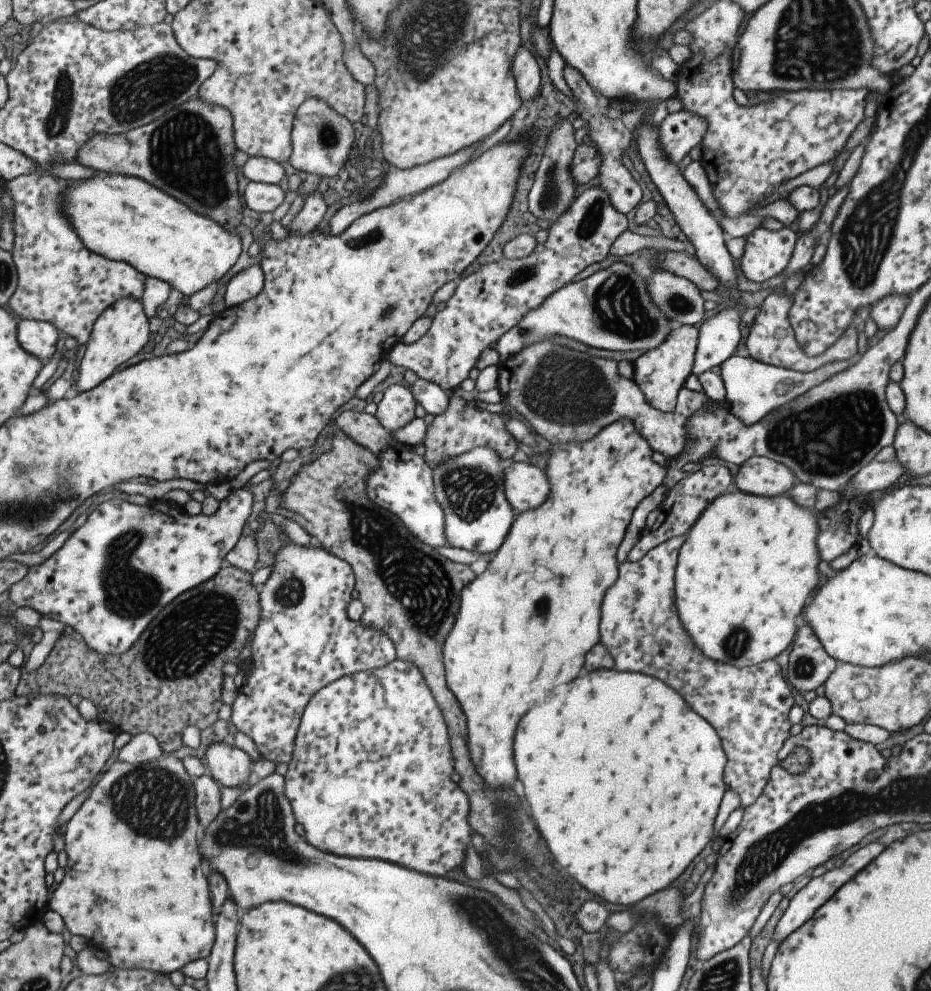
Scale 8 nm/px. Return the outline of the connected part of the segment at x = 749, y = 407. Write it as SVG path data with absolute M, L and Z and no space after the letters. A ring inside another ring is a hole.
M856 351L851 358L821 365L808 373L796 373L773 365L766 365L749 356L733 354L718 364L719 376L724 384L724 404L730 414L733 413L733 416L736 416L743 424L753 424L769 411L774 411L778 406L791 402L828 376L845 370L853 362L857 362L859 357L862 357L862 354Z

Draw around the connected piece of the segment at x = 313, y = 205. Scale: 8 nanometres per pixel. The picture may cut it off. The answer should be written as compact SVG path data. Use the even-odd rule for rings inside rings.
M317 189L306 194L306 199L299 204L295 219L285 227L287 232L308 233L316 229L325 214L325 202Z

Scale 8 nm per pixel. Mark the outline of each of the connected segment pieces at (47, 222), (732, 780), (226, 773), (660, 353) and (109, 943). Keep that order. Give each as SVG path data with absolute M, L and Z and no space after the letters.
M37 174L20 175L7 182L7 190L13 199L14 245L10 251L16 268L17 280L13 294L7 304L11 312L15 312L21 319L47 321L65 335L71 336L78 344L74 349L73 359L66 361L66 368L62 375L46 390L45 394L50 402L62 398L73 382L72 371L75 369L78 356L90 335L93 321L115 300L122 296L137 297L140 300L143 290L143 274L137 272L132 266L121 261L110 261L98 254L89 252L70 224L62 218L60 211L60 194L68 187L70 180L61 180L51 176L37 176Z
M679 535L661 544L655 546L648 550L639 560L636 561L623 561L618 564L618 575L615 584L609 588L609 592L605 592L605 598L603 598L603 604L601 604L601 620L599 621L599 643L603 644L607 648L607 652L611 654L613 662L615 662L615 670L629 670L629 672L641 672L641 674L649 674L653 678L659 678L661 682L665 682L667 686L671 686L691 708L693 712L697 712L705 722L713 727L713 730L717 733L719 737L723 752L725 753L725 766L722 772L722 779L724 785L730 791L733 791L737 794L739 799L740 806L744 809L750 804L753 804L753 801L761 794L763 787L766 785L771 767L777 765L778 760L776 759L777 751L781 748L781 745L785 742L785 739L789 736L789 727L791 726L788 719L788 712L790 708L794 705L793 696L791 696L791 690L785 682L784 676L781 674L781 668L773 659L769 659L763 662L760 662L756 665L744 666L741 668L734 667L730 664L722 663L721 661L710 659L705 655L702 655L701 651L698 651L694 644L687 642L686 639L686 630L681 624L680 618L677 616L677 611L674 605L674 568L676 565L676 558L678 557L678 550L681 546L681 543L684 541L684 536Z
M212 741L203 754L207 774L221 787L239 785L251 772L249 756L233 745Z
M680 325L673 329L658 347L643 352L632 362L630 380L637 385L644 401L659 412L671 412L675 408L676 394L690 375L696 349L697 329L695 326Z
M164 755L158 759L137 764L114 762L93 784L87 798L83 800L66 824L65 832L62 835L64 851L67 855L64 876L57 885L54 885L51 895L48 897L47 911L57 912L64 922L64 927L71 935L83 936L89 946L107 952L107 961L111 968L145 969L169 975L171 971L179 970L181 966L191 960L198 958L205 960L214 941L214 924L212 908L209 906L209 896L207 896L208 882L205 880L207 874L201 868L202 858L198 850L199 828L200 824L194 807L192 779L180 760Z

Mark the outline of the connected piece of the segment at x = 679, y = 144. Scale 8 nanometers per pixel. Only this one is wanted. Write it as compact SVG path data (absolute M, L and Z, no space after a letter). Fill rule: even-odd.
M682 109L669 113L658 125L658 143L677 165L679 160L687 160L687 153L702 141L707 127L706 118L694 112Z

